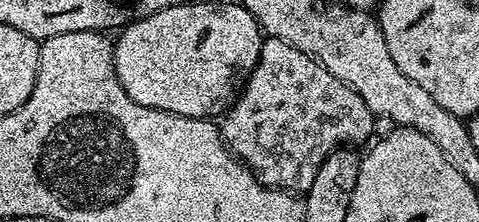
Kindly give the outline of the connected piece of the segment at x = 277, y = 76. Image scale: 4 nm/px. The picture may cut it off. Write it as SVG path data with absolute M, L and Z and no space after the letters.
M267 38L261 46L257 66L236 95L235 103L222 113L217 127L231 153L238 156L266 188L305 194L309 186L313 186L313 178L317 178L321 162L325 162L334 148L359 146L362 140L372 139L375 118L375 113L365 106L361 94L341 82L341 78L333 78L333 74L329 74L329 70L325 70L325 66L317 63L312 56L285 40Z

